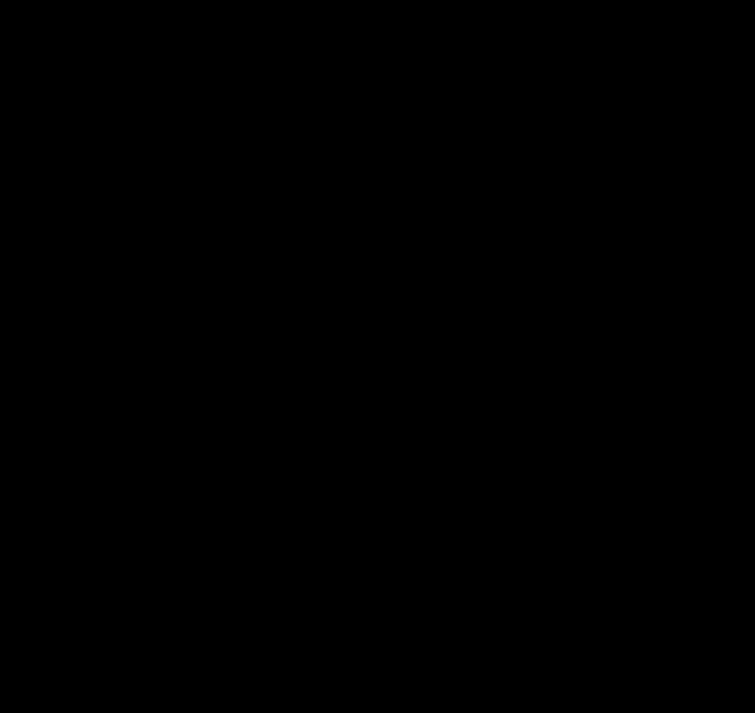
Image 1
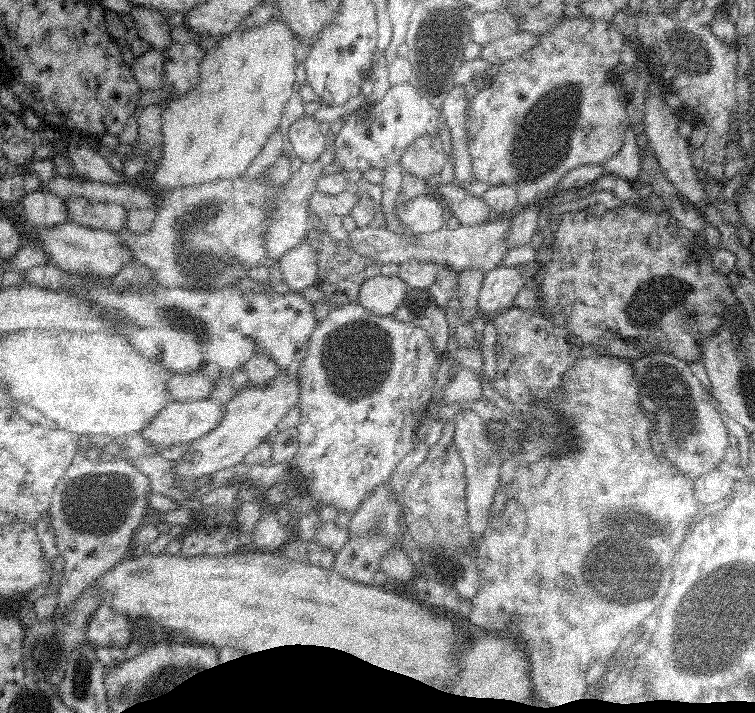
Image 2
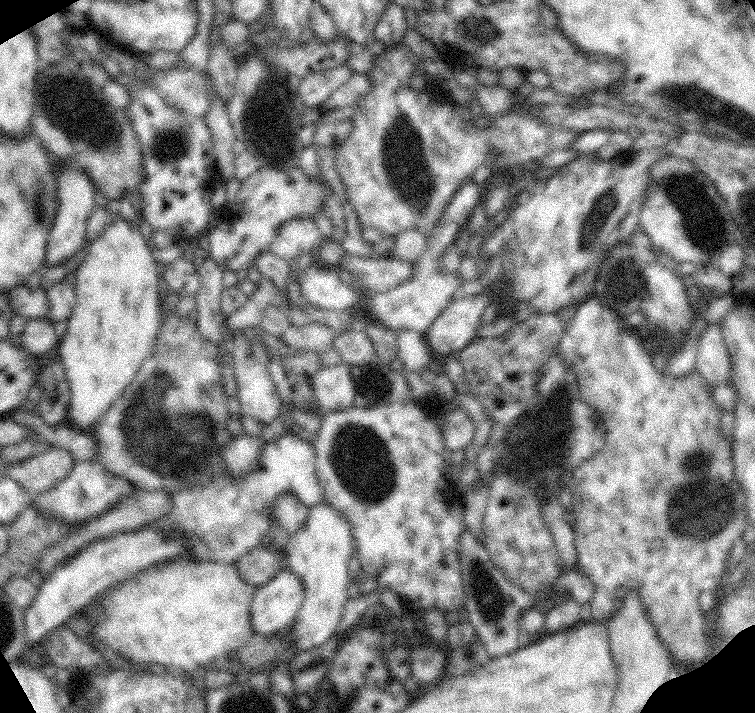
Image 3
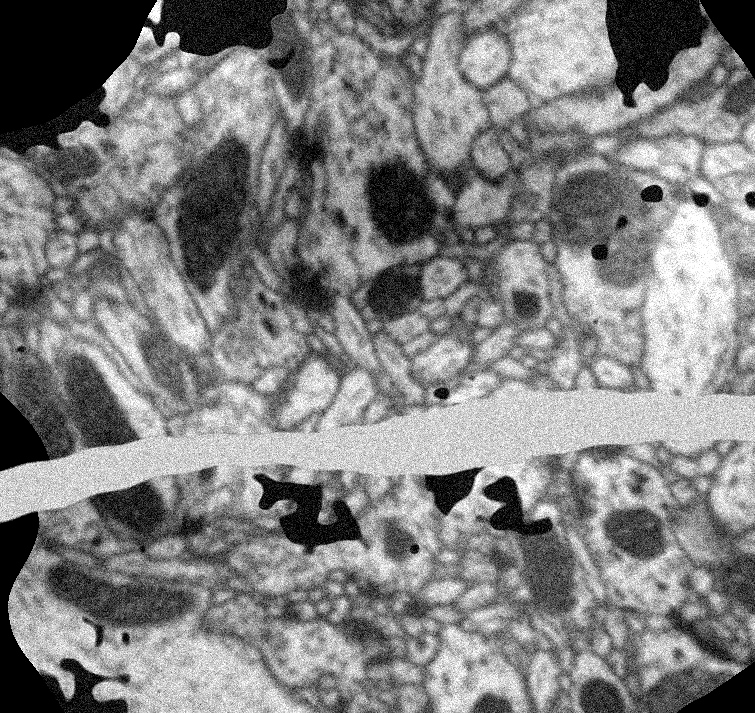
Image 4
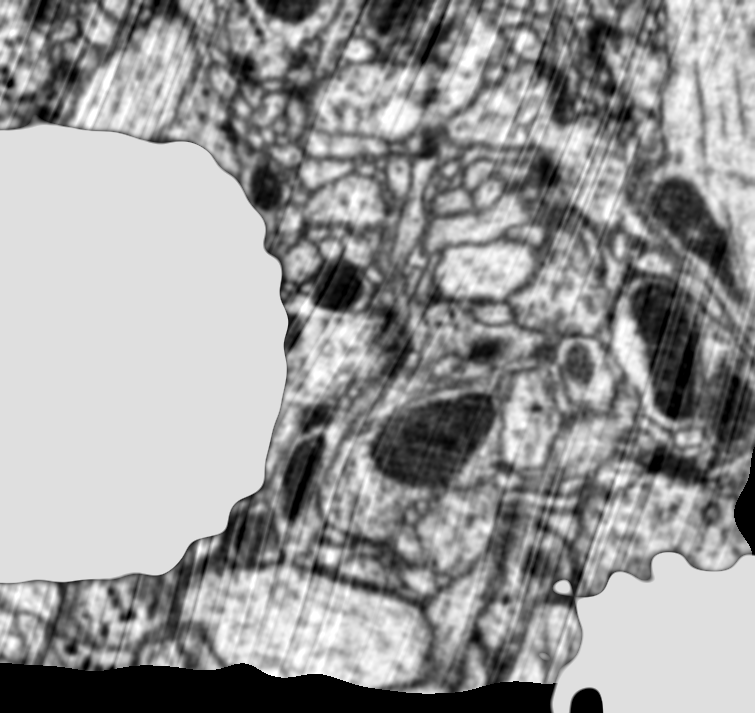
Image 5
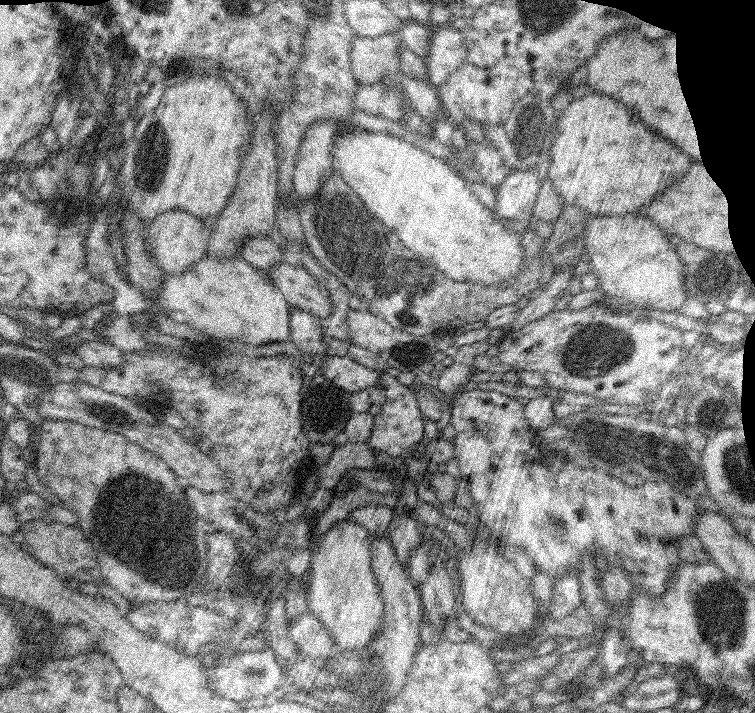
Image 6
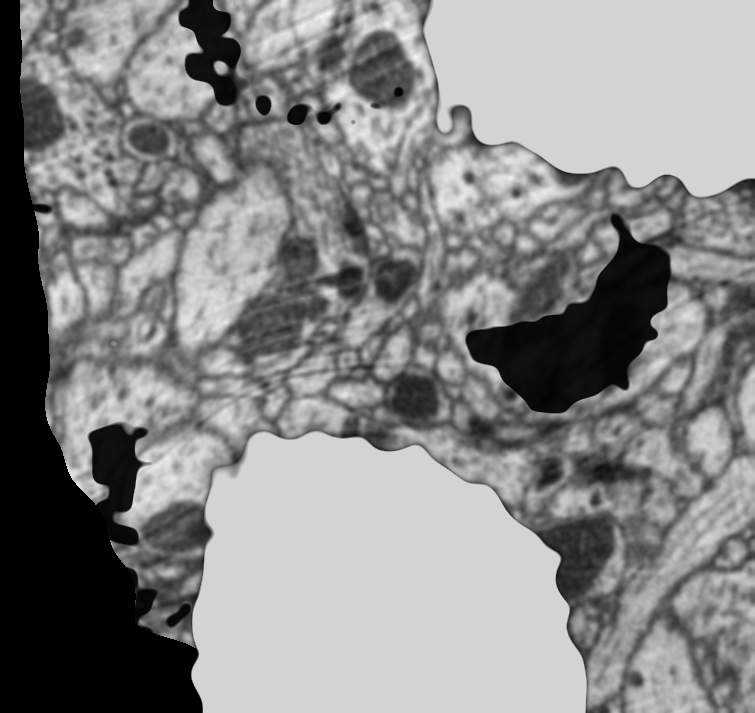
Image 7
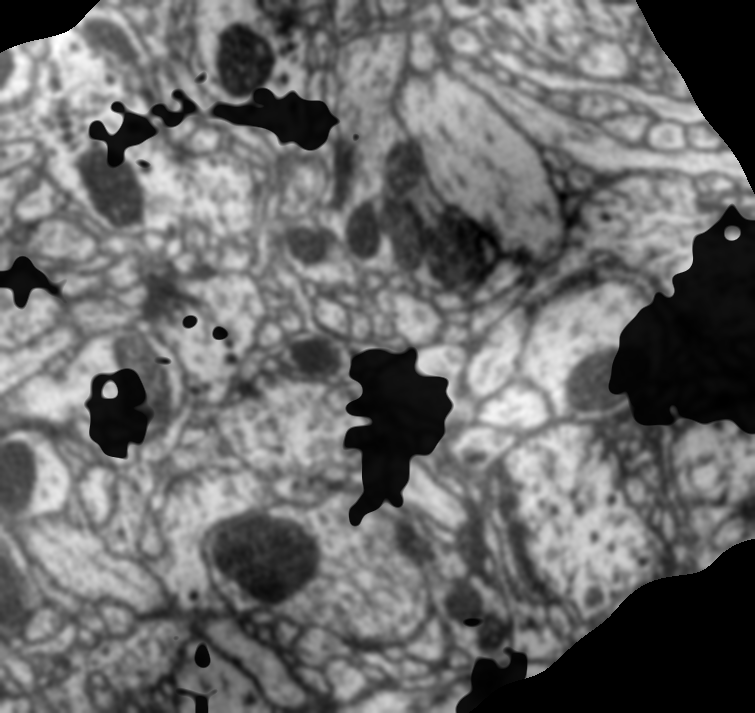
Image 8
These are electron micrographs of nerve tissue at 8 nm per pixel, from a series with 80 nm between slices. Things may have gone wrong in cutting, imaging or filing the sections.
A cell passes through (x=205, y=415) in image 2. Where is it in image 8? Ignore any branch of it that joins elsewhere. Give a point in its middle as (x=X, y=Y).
(x=515, y=407)

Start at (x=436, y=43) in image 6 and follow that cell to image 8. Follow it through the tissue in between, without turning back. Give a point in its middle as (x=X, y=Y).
(x=607, y=63)

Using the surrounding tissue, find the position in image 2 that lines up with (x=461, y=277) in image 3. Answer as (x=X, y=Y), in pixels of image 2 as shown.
(x=534, y=239)

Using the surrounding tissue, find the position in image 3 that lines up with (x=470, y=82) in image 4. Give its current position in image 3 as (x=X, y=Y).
(x=302, y=574)

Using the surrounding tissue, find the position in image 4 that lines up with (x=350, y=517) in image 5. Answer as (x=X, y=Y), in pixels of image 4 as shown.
(x=231, y=68)

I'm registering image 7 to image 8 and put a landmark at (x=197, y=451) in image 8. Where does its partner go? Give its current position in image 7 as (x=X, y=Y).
(x=577, y=460)

